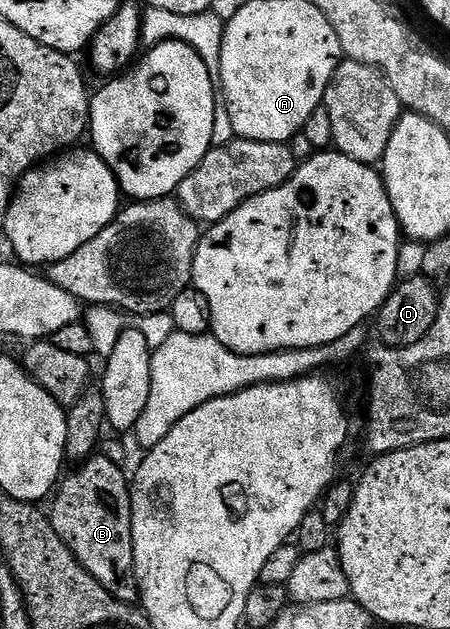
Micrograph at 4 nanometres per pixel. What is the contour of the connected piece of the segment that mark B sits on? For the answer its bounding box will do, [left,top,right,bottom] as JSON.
[50,455,140,602]

